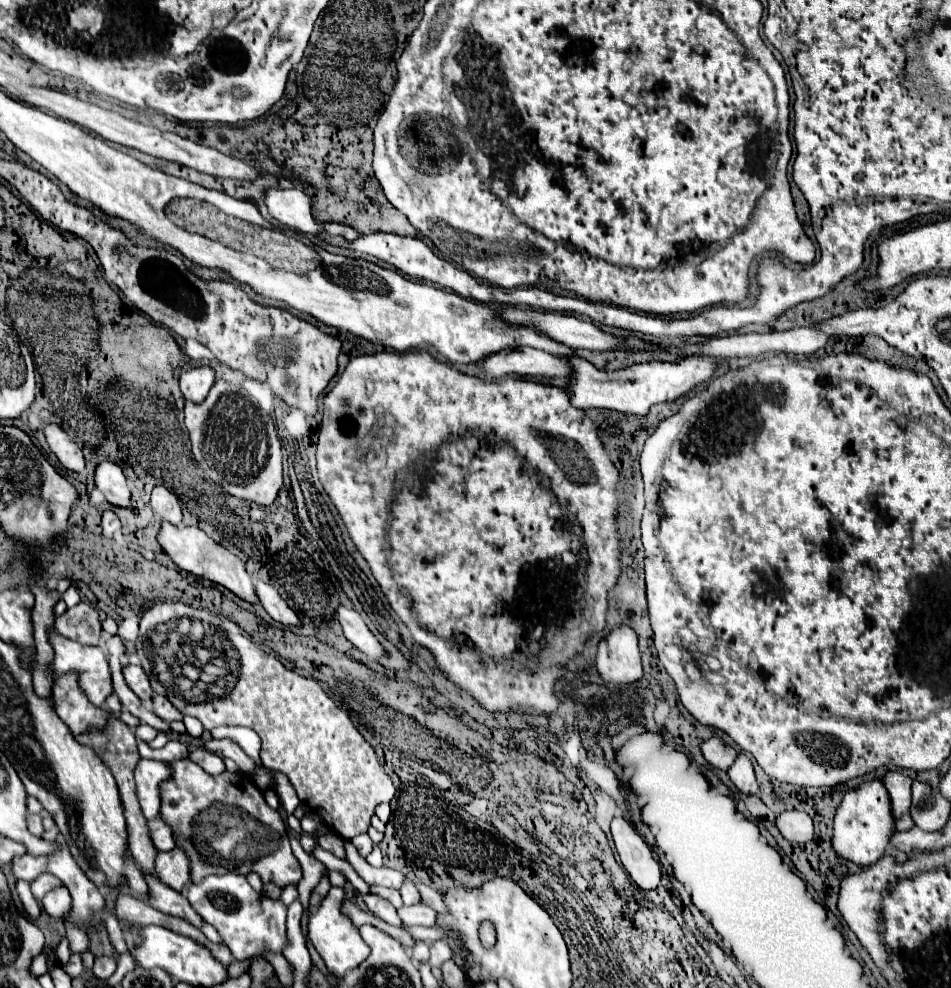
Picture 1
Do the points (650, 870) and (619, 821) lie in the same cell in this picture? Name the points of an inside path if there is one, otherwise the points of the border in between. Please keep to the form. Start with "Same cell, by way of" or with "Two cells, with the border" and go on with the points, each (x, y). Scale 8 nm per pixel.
Same cell, by way of (638, 845)

